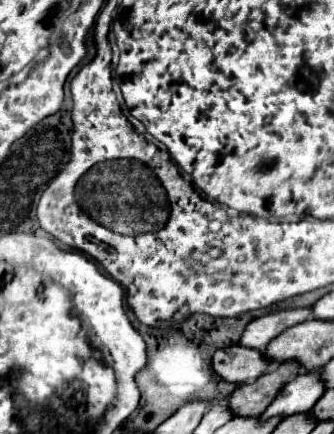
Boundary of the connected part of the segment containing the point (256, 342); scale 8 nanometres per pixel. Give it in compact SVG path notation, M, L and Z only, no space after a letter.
M291 308L291 310L281 310L281 312L273 312L273 314L255 318L245 328L239 344L247 348L257 348L263 352L267 344L273 338L277 338L283 330L299 322L305 322L309 318L311 318L311 308Z

